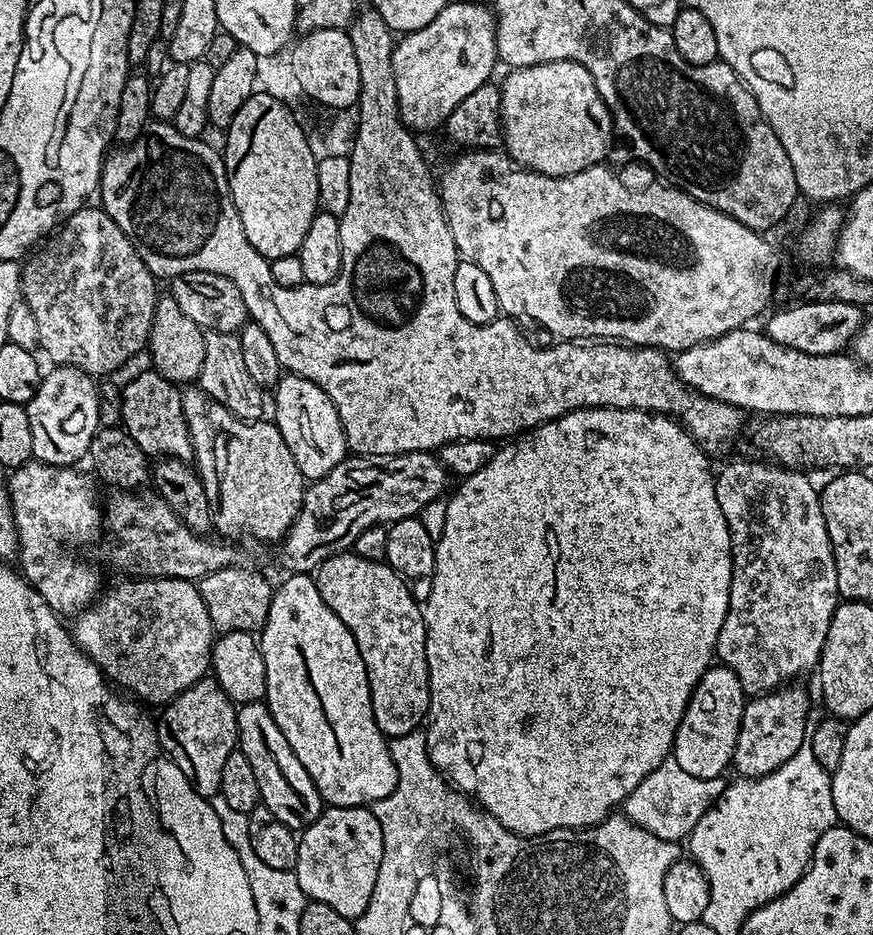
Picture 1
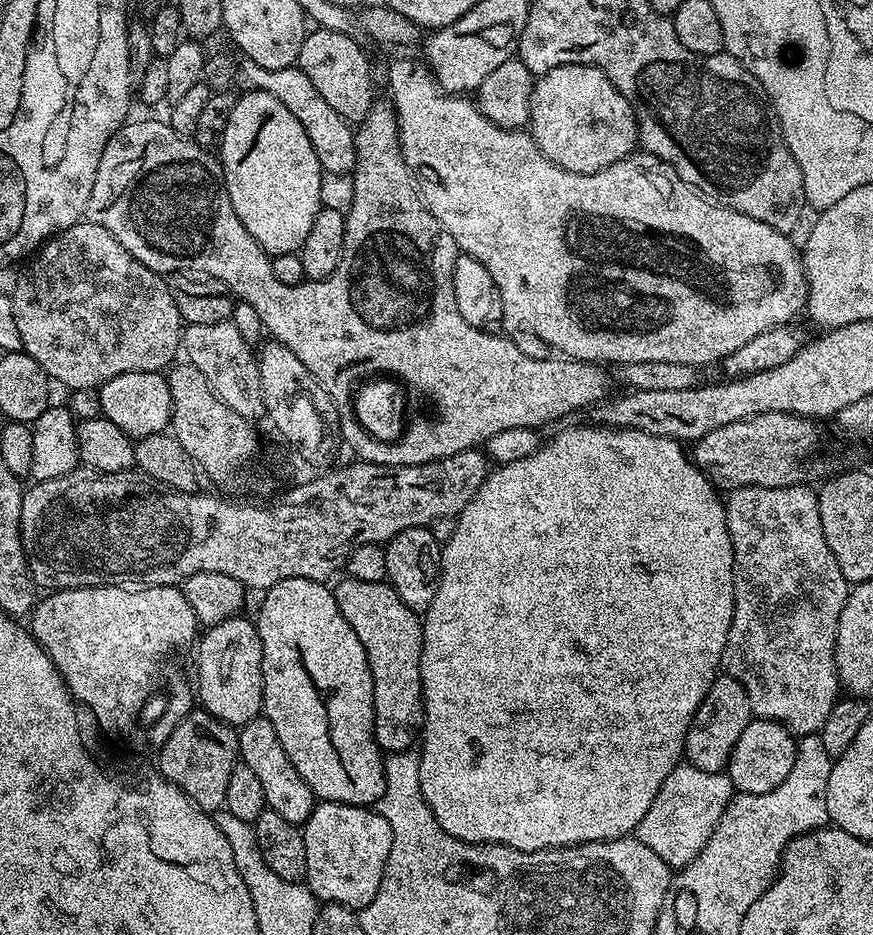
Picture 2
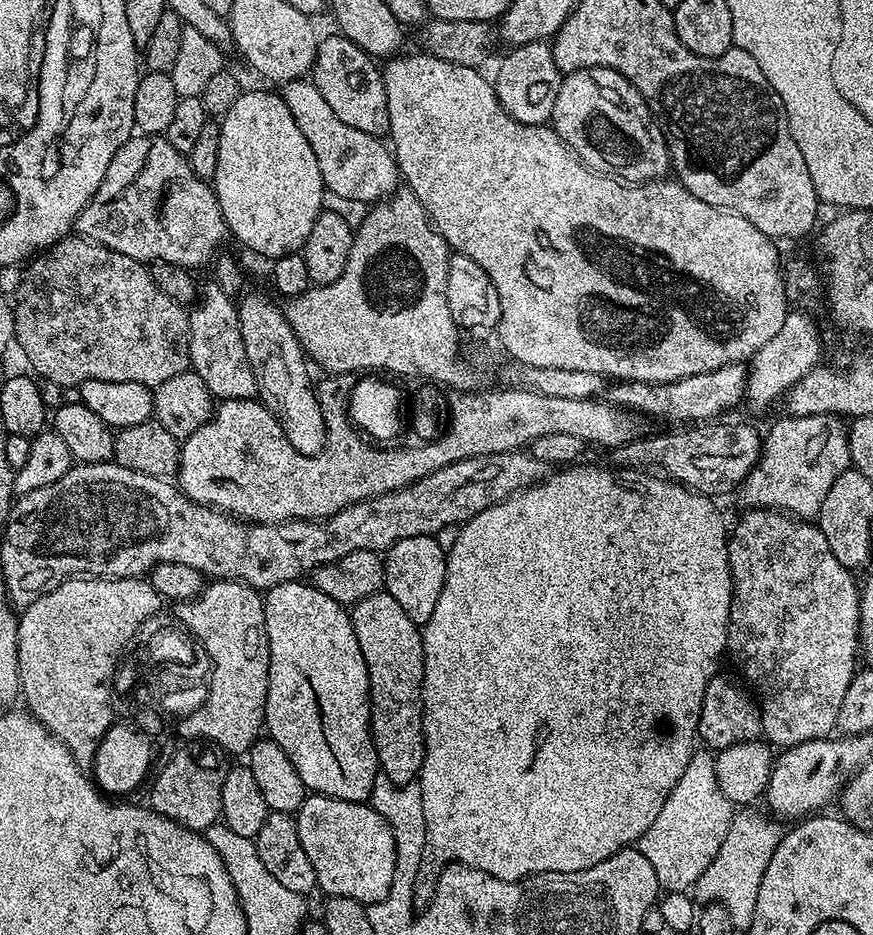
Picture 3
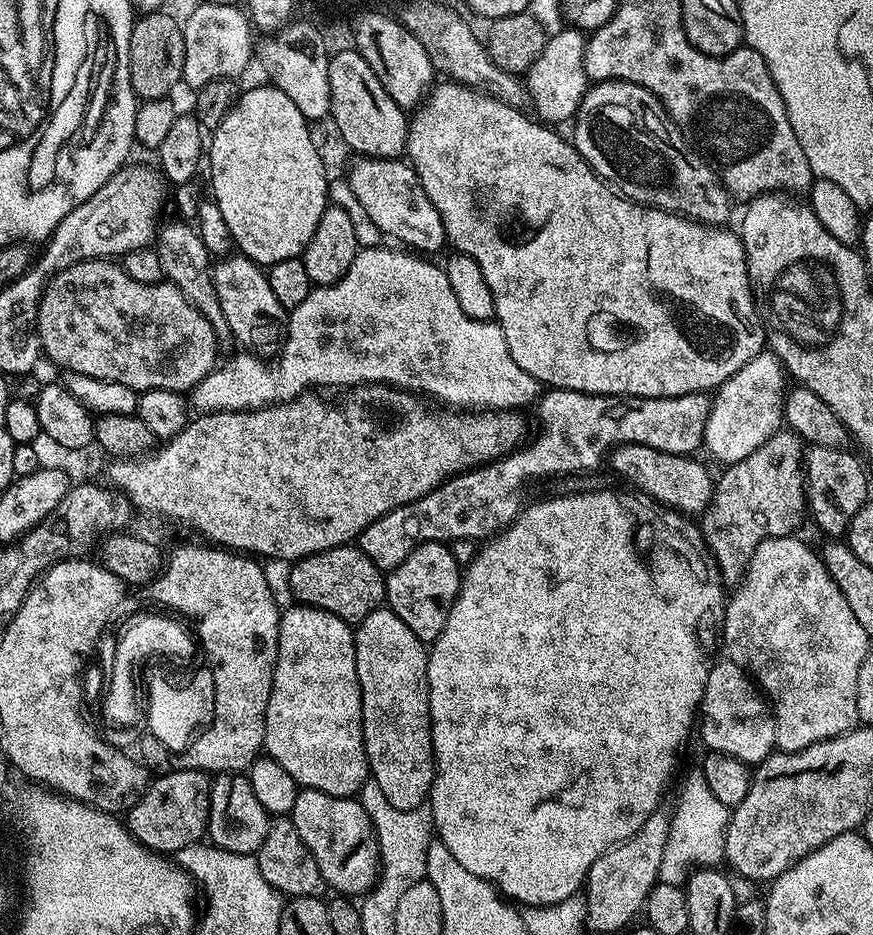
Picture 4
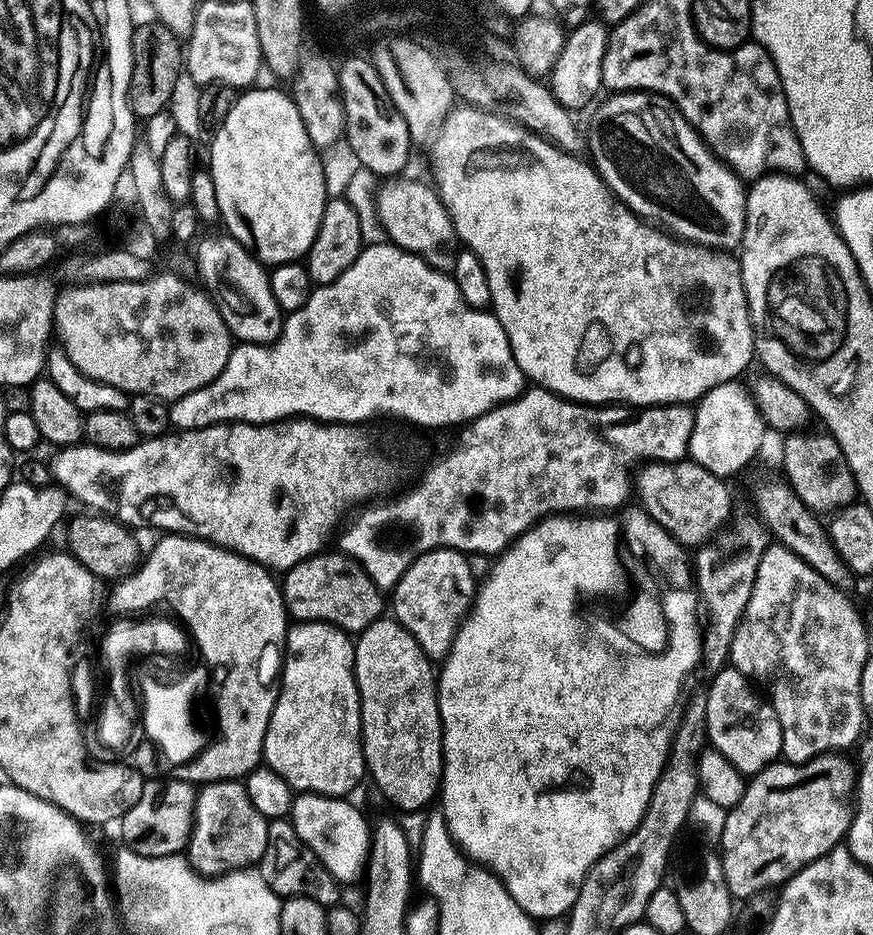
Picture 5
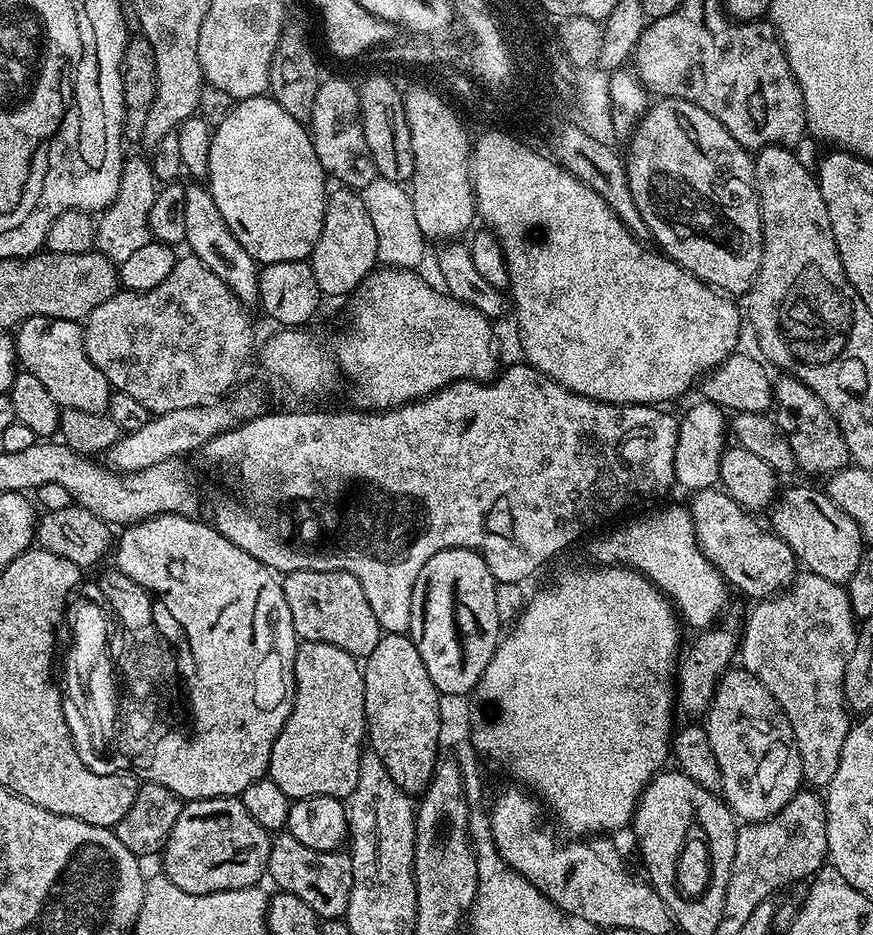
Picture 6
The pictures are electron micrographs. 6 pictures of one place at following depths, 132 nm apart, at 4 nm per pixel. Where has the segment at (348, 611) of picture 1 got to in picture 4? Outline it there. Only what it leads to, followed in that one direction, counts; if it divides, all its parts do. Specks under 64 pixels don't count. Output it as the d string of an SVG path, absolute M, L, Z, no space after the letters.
M387 606L366 614L366 618L355 625L354 635L368 771L371 779L378 782L392 811L417 811L429 799L432 780L436 777L428 701L429 649Z

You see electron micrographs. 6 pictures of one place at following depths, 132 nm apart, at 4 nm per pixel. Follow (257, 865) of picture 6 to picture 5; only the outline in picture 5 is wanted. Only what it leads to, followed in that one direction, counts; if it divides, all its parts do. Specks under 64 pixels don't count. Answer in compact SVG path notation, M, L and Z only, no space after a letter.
M219 780L205 784L196 793L196 813L188 839L186 859L193 871L205 878L227 876L242 868L259 865L262 850L266 850L266 834L270 821L250 802L246 786L240 780Z

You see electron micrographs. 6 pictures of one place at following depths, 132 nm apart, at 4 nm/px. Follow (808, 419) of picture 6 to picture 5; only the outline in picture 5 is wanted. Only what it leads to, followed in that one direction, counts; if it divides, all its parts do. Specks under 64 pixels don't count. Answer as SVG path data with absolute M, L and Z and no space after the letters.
M796 430L785 435L784 469L788 485L796 491L798 498L807 508L817 514L835 513L857 499L857 487L854 474L838 446L838 442L827 431L802 432Z

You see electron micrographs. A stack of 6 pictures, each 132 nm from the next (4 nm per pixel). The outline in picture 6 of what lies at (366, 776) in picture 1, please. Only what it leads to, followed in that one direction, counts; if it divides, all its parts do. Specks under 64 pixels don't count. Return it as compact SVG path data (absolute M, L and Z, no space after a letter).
M309 640L301 643L296 649L296 661L294 662L294 674L296 675L296 696L292 700L292 709L274 742L274 750L270 754L270 762L266 773L267 779L273 780L286 794L289 800L305 800L311 796L334 796L337 798L347 798L358 786L358 766L360 765L360 754L366 748L366 725L364 722L364 674L362 664L359 659L346 650L338 650L338 646L330 646L330 642L314 642Z

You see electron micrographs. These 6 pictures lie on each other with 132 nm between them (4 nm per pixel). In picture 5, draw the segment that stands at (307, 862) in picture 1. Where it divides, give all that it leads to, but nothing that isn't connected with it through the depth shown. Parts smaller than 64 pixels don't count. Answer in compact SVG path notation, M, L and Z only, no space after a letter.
M306 792L293 799L290 813L298 838L314 850L318 862L322 862L332 877L344 886L365 875L370 851L370 820L350 801L339 796L317 796L314 792Z

